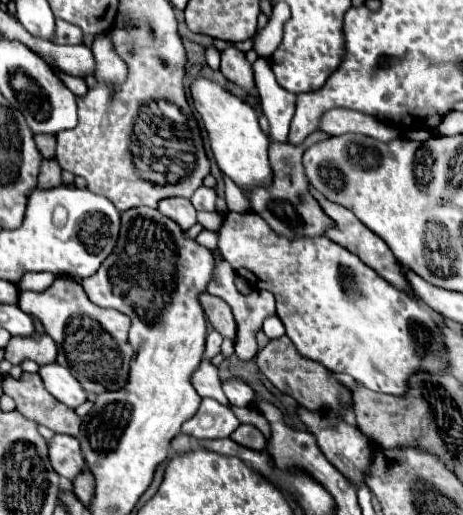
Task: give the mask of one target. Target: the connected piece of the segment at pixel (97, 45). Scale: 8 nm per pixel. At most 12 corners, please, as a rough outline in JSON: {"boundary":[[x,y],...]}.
{"boundary":[[110,32],[94,36],[96,80],[118,86],[128,76]]}

